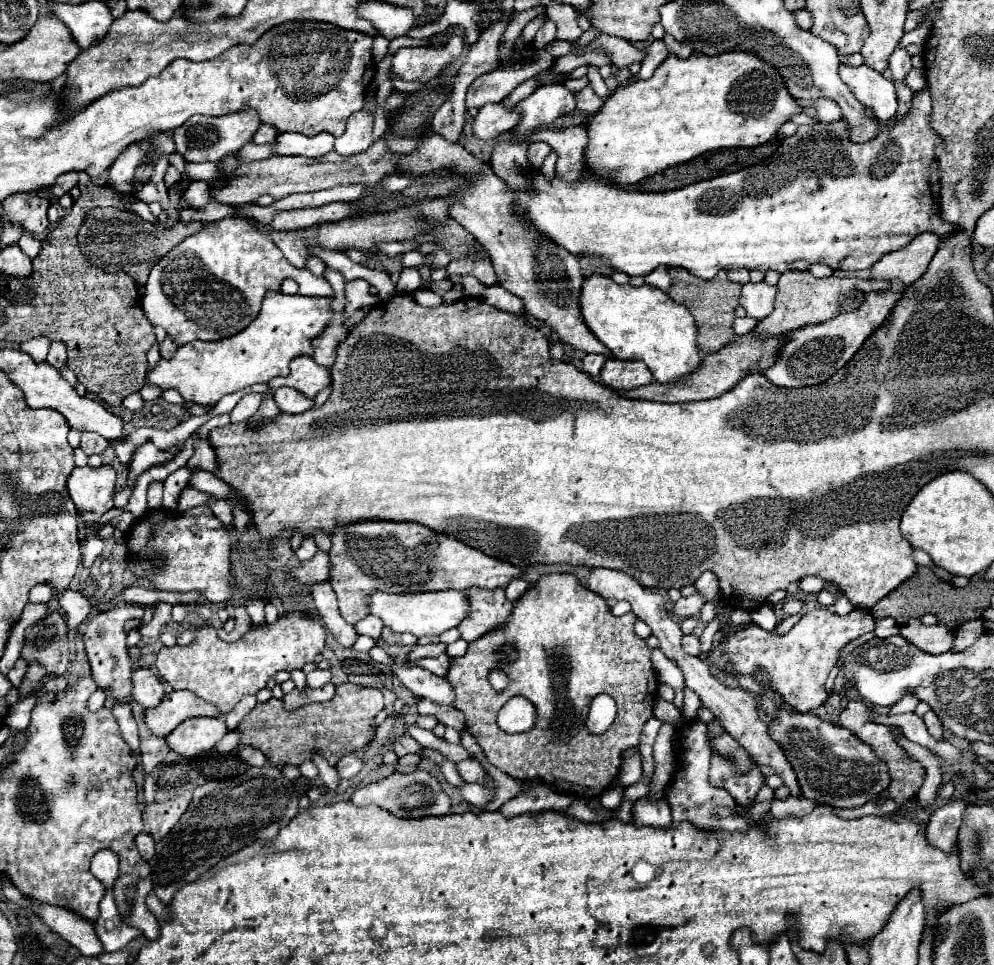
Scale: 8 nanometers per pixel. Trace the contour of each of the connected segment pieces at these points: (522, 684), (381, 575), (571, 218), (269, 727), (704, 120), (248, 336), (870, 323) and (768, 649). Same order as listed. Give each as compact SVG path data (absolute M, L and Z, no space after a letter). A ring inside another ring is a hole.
M550 574L550 576L542 576L542 578L538 580L536 586L532 586L520 600L516 600L514 612L512 612L512 616L510 616L510 620L508 620L506 626L502 626L502 628L498 628L498 630L494 630L494 632L490 632L490 634L486 634L486 636L482 636L480 640L472 642L472 644L468 646L468 652L466 652L462 658L452 658L450 668L448 668L448 674L446 674L446 680L452 684L454 694L456 694L454 706L464 713L465 726L476 736L476 740L480 742L480 746L482 746L482 750L484 750L488 762L494 764L494 766L498 766L500 770L504 770L504 772L510 774L512 778L518 780L538 780L538 782L542 782L542 784L546 784L546 786L558 786L560 790L568 790L568 792L574 792L574 794L586 796L586 798L598 798L604 790L608 790L608 788L614 784L614 780L616 780L616 776L618 776L618 772L620 772L622 752L628 750L628 748L638 746L638 740L640 740L640 734L642 734L644 724L654 716L654 712L652 712L654 706L652 706L652 704L654 704L656 692L658 692L656 672L654 672L652 662L650 662L650 652L652 652L652 650L646 646L646 642L644 642L642 638L638 638L638 636L634 634L634 622L636 622L636 614L632 614L632 611L630 611L630 614L626 614L626 618L614 618L614 616L610 614L608 602L606 602L602 596L598 596L598 594L586 590L574 576L570 576L570 574ZM492 670L500 670L500 672L506 672L506 674L508 674L510 684L508 684L506 690L496 692L496 690L490 686L488 674L490 674ZM598 694L608 694L608 696L612 696L612 698L616 700L616 704L618 704L618 714L616 714L614 724L612 724L604 734L590 734L590 732L586 730L586 710L590 710L590 702L592 702L592 698L598 696ZM514 696L524 696L524 698L530 700L530 702L534 704L534 708L536 708L538 720L536 720L536 724L532 726L532 730L528 730L528 732L509 734L508 732L504 732L504 730L496 724L498 711L508 702L508 698L514 698Z
M394 522L394 532L338 532L332 540L330 560L330 584L338 596L340 614L350 624L370 614L368 594L376 590L390 594L468 590L472 586L492 590L506 588L510 580L522 576L522 570L508 562L486 556L452 536L436 534L412 522Z
M918 92L914 94L912 100L912 108L906 114L906 118L902 122L898 122L894 128L882 128L880 136L864 142L864 144L854 144L848 140L848 126L838 120L834 124L822 124L816 122L814 126L800 126L798 132L790 138L786 138L780 148L776 150L774 156L770 156L768 160L760 162L758 166L750 166L744 168L740 172L734 174L724 174L718 178L710 178L698 184L690 184L678 190L670 190L670 192L628 192L628 190L620 190L620 188L612 188L606 184L598 184L592 182L588 178L582 178L578 184L566 184L560 178L554 178L554 182L550 184L542 174L536 174L534 186L536 186L536 194L524 194L524 192L516 192L518 194L518 208L526 210L526 218L540 230L544 232L548 238L552 238L556 244L564 246L568 252L572 254L586 254L592 256L600 262L606 262L610 268L626 272L628 276L646 276L650 274L654 268L658 266L676 266L676 268L684 268L688 272L692 272L694 276L702 278L702 280L710 280L716 276L718 270L760 270L760 272L768 272L768 270L776 270L776 272L786 272L786 270L808 270L812 264L822 262L828 264L830 268L838 270L866 270L870 268L880 256L884 256L886 252L892 252L896 248L906 246L912 238L916 238L922 232L932 232L938 238L946 238L950 234L954 234L958 230L958 226L954 224L946 224L940 218L940 204L938 204L938 192L940 192L940 168L934 156L934 146L940 144L940 136L930 128L930 110L932 110L932 100L930 100L930 92Z
M350 682L340 684L336 688L336 696L330 702L304 704L294 712L286 712L282 700L272 698L266 704L256 704L256 708L236 726L240 742L234 748L234 754L238 754L246 746L252 746L266 756L266 762L270 766L276 768L284 768L286 764L300 766L302 762L312 760L314 754L320 754L330 766L336 766L336 762L344 754L360 750L368 744L372 736L374 716L382 708L384 698L378 688L362 688Z
M732 50L732 52L722 52L716 56L706 56L706 54L692 54L690 58L678 58L674 54L670 54L652 74L652 78L648 80L636 80L630 82L626 86L620 86L612 96L608 96L608 100L602 104L602 108L588 118L588 136L590 142L586 146L586 162L588 166L596 172L602 174L606 178L614 178L616 184L636 184L646 176L652 176L656 172L666 170L668 166L676 166L682 162L688 162L704 152L710 150L720 150L720 148L752 148L752 146L760 146L764 142L768 142L770 138L774 138L778 134L778 128L788 122L794 114L800 112L800 104L792 98L792 94L788 94L788 88L784 86L784 78L780 78L778 70L772 64L766 64L764 60L756 58L754 54L748 52L740 52L740 50Z
M268 292L258 318L248 328L232 338L216 342L196 340L180 346L170 360L160 358L158 364L148 370L148 382L162 390L178 390L186 402L214 406L226 394L238 392L256 382L270 382L276 376L288 376L288 364L292 358L300 354L312 356L310 340L326 328L332 316L330 302L330 298Z
M888 288L880 294L868 294L866 302L854 312L844 312L824 324L792 330L792 334L788 334L782 344L776 364L764 370L762 376L766 376L772 384L780 388L804 388L826 382L836 370L844 368L852 360L852 356L860 350L864 340L886 322L886 318L892 314L892 306L896 306L900 298L902 298L900 290Z
M816 608L810 610L786 634L768 632L752 622L742 630L726 636L720 646L708 654L708 658L716 668L724 672L730 660L734 668L732 676L756 676L762 672L764 680L784 698L784 702L790 702L790 706L794 706L798 712L810 712L828 700L824 682L836 664L838 650L844 648L852 638L872 632L874 624L876 622L868 610L856 608L848 616L838 616L828 608Z

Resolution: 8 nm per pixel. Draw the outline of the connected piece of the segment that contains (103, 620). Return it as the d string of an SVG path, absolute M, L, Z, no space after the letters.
M110 606L100 610L94 618L88 620L86 630L84 630L84 646L86 646L86 656L92 668L92 678L98 684L98 688L102 690L110 690L112 694L106 700L106 706L112 708L114 704L122 702L122 704L130 704L132 702L132 658L128 652L128 644L126 644L126 630L124 624L130 618L138 618L140 614L134 608L126 608L126 606Z

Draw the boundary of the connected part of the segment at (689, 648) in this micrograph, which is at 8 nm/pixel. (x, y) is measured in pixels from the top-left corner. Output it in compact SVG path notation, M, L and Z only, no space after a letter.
M688 634L682 638L682 648L686 654L692 654L692 656L698 656L700 654L700 642L698 642L698 636L694 634Z

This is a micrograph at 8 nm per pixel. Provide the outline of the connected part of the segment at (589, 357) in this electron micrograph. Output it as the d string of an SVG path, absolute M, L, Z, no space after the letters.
M586 354L584 360L582 360L582 364L584 364L582 370L584 370L590 378L598 378L604 362L606 362L606 360L604 360L604 356L600 356L600 354Z

